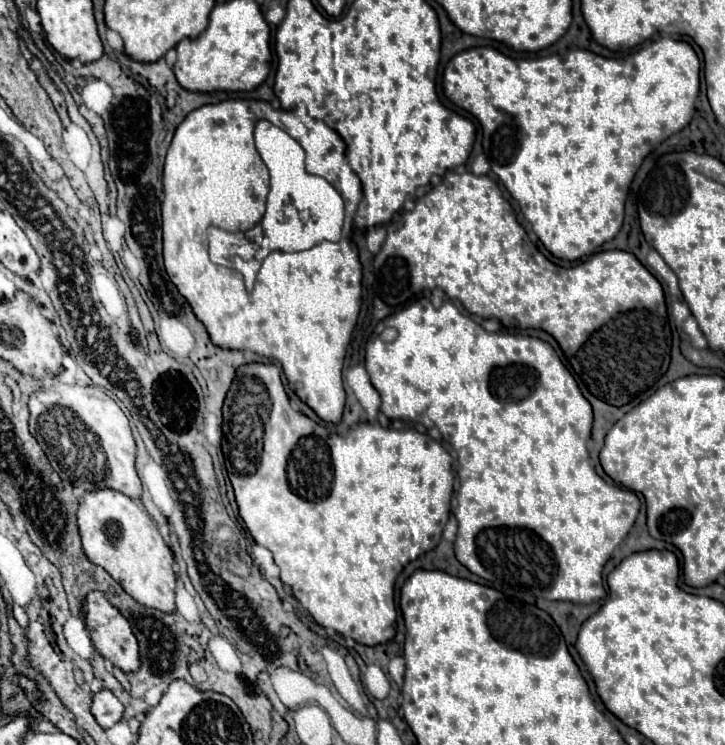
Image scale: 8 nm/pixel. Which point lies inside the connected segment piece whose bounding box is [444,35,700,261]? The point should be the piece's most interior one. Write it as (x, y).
(566, 134)

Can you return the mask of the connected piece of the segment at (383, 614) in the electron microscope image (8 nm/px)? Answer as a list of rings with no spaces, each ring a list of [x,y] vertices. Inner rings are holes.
[[[248,363],[242,365],[236,371],[236,377],[232,381],[232,387],[226,395],[224,401],[224,441],[222,441],[222,451],[226,459],[226,471],[232,481],[240,517],[244,519],[248,531],[252,533],[254,541],[258,545],[268,547],[274,553],[274,561],[280,567],[280,577],[284,585],[292,587],[294,597],[300,601],[300,605],[314,617],[314,621],[326,629],[334,629],[344,637],[352,637],[354,641],[362,645],[380,645],[386,643],[394,637],[396,629],[396,603],[394,603],[394,583],[398,573],[406,563],[416,559],[422,553],[428,553],[434,549],[440,539],[444,525],[450,515],[450,499],[452,499],[452,485],[454,485],[454,475],[452,475],[452,457],[450,453],[434,441],[430,435],[420,433],[416,429],[390,429],[382,427],[380,423],[358,423],[352,427],[346,435],[330,433],[316,421],[308,419],[304,413],[294,411],[290,407],[290,399],[286,395],[280,369],[274,363]]]

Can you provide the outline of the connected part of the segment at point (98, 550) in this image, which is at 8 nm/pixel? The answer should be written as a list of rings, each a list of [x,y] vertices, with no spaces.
[[[100,489],[96,493],[86,493],[76,515],[82,547],[92,563],[104,567],[140,605],[162,613],[176,611],[176,573],[172,569],[172,551],[158,525],[138,501],[132,501],[114,489]]]

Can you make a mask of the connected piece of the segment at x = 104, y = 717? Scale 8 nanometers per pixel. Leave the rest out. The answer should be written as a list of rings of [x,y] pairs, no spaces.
[[[102,689],[94,695],[92,699],[92,713],[96,717],[96,721],[104,727],[110,729],[112,725],[116,725],[122,719],[124,713],[124,705],[114,697],[112,691]]]

